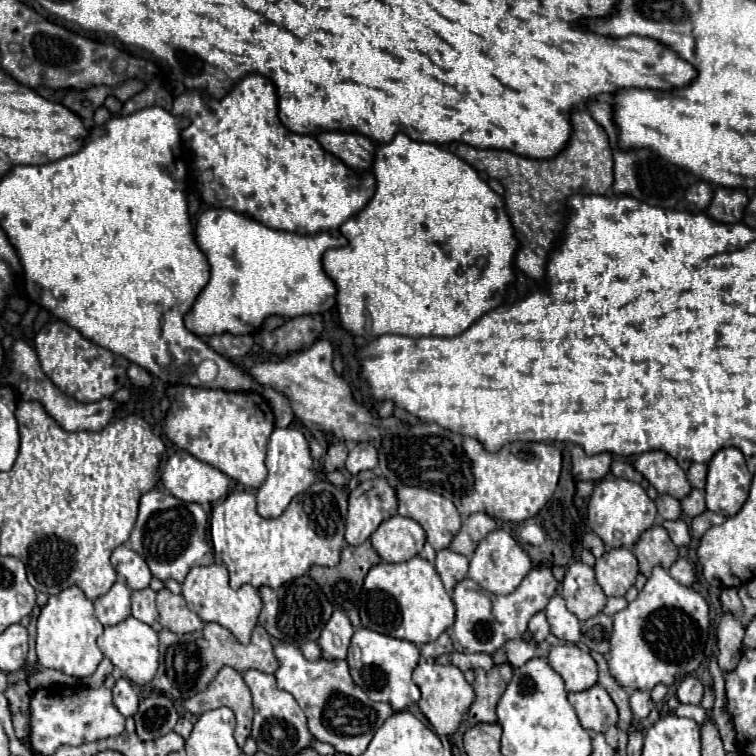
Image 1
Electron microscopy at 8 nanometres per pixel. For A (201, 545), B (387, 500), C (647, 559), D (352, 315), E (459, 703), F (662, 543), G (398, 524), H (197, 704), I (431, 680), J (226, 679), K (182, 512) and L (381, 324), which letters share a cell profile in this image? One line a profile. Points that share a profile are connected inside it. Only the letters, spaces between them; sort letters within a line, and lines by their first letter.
A K
B
C F
D L
E I
G
H J

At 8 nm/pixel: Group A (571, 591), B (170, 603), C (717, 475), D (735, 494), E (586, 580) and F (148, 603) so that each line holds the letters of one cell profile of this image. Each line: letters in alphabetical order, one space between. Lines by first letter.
A E
B
C D
F

